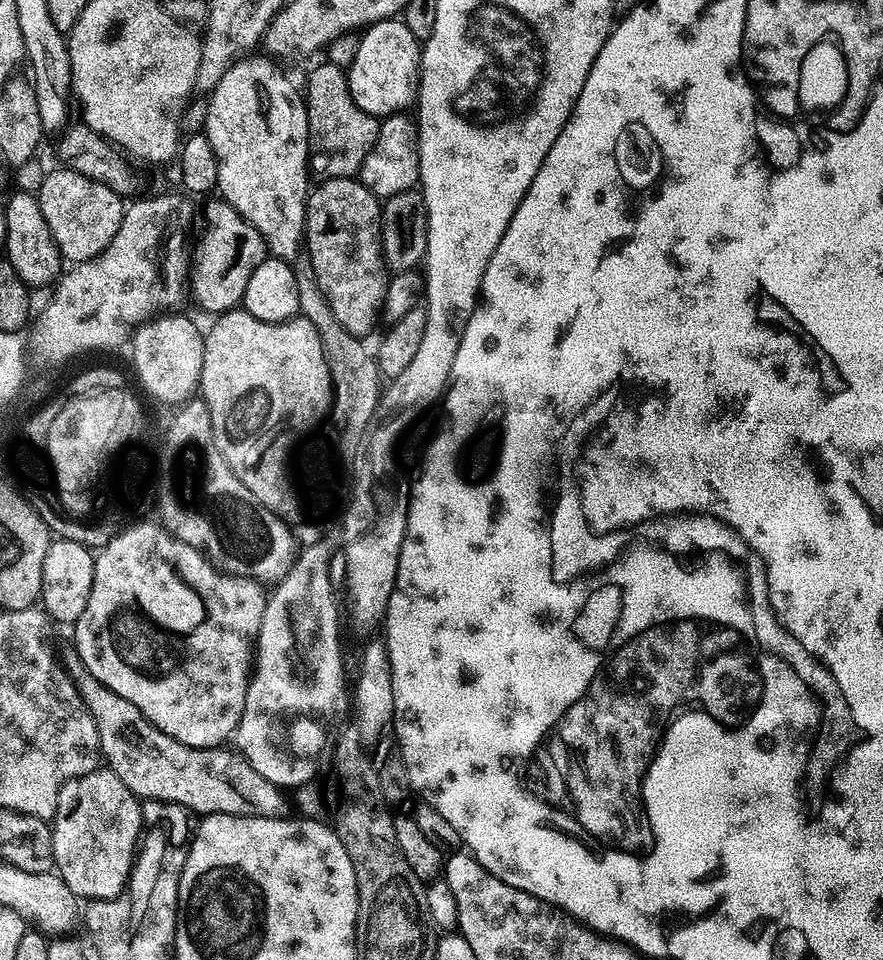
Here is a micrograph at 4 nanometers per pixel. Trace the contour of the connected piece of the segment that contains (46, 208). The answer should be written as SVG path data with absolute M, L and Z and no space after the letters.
M59 167L46 173L40 184L38 199L42 206L42 218L46 218L50 234L54 234L61 257L69 265L81 264L102 254L102 250L110 246L114 234L118 234L126 204L117 192L110 190L110 186L94 178L86 178L86 174L75 168Z

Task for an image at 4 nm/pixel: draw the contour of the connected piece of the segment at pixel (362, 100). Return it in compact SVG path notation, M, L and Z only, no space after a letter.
M393 18L363 29L358 52L346 69L350 94L362 110L374 117L387 118L403 113L416 104L420 83L421 41L404 25L403 19Z

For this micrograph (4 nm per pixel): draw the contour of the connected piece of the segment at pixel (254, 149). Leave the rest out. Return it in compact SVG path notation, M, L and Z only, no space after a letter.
M243 55L227 68L207 97L204 135L218 162L219 197L259 230L275 259L290 262L304 236L310 191L308 109L293 82L269 55L263 55Z

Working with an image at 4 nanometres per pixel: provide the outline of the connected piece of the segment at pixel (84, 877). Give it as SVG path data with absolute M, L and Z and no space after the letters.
M101 766L95 772L74 778L62 786L56 803L56 813L52 816L52 859L55 871L70 886L70 890L81 901L115 901L115 896L125 891L128 876L132 872L132 862L138 853L138 841L142 835L144 819L140 813L141 801L129 790L126 782L118 778L107 767Z

